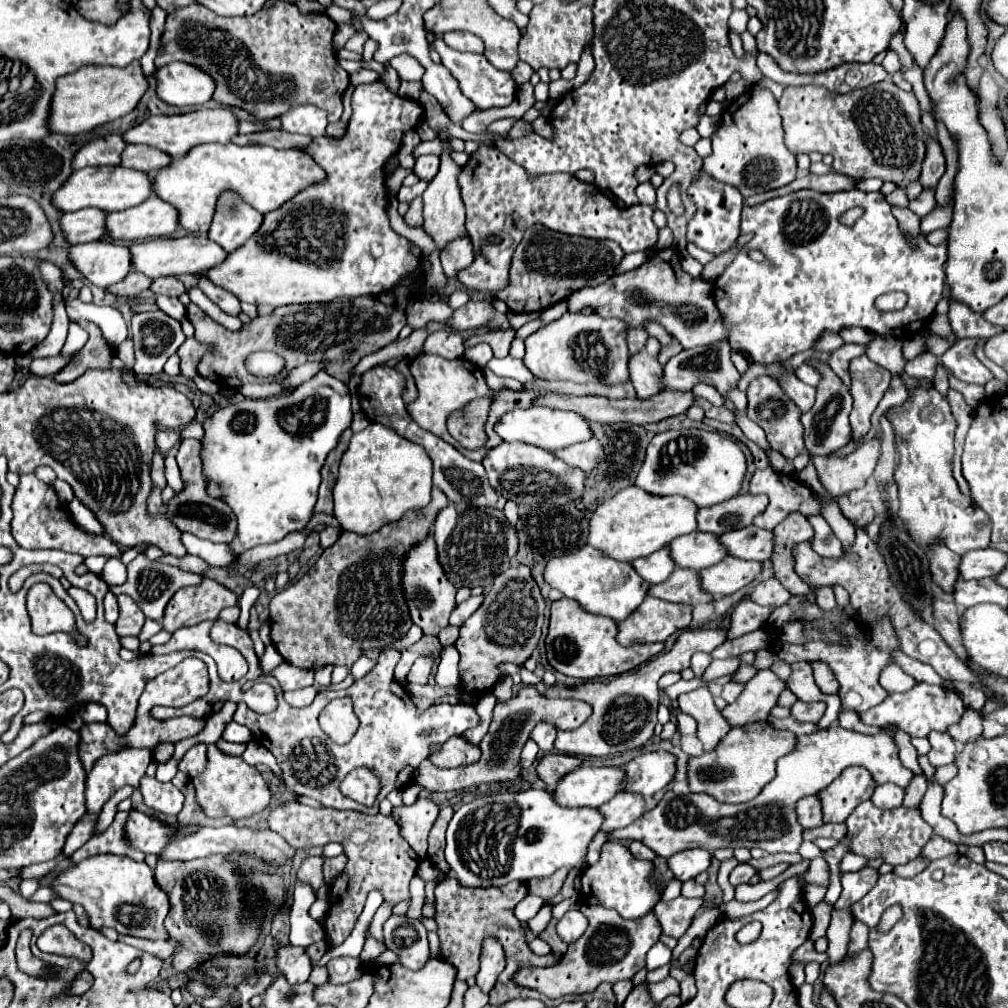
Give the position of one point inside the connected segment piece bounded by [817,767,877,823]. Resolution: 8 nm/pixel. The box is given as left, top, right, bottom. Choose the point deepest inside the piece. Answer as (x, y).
(838, 800)

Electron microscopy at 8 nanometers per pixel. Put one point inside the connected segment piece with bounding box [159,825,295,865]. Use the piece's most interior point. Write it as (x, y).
(265, 844)

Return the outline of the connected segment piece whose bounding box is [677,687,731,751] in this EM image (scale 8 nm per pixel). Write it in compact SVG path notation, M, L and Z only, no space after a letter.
M707 687L679 695L677 707L697 719L697 737L705 751L715 749L717 741L721 741L721 737L725 737L731 729L729 721L721 717L721 711L715 707L713 695Z

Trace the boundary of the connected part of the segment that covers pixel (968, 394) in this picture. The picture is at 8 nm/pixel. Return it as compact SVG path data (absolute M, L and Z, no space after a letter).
M949 375L949 385L951 385L953 389L957 389L959 393L963 393L967 405L973 407L973 409L985 399L985 387L983 387L983 385L965 385L965 383L961 383L961 381L953 381L951 375Z

